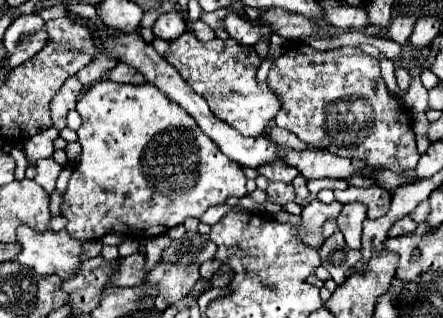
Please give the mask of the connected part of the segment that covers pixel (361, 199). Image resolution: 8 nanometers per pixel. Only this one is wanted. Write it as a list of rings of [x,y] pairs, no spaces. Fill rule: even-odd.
[[[348,187],[346,191],[336,191],[336,201],[364,203],[368,207],[368,219],[378,219],[388,213],[392,193],[382,187]]]

